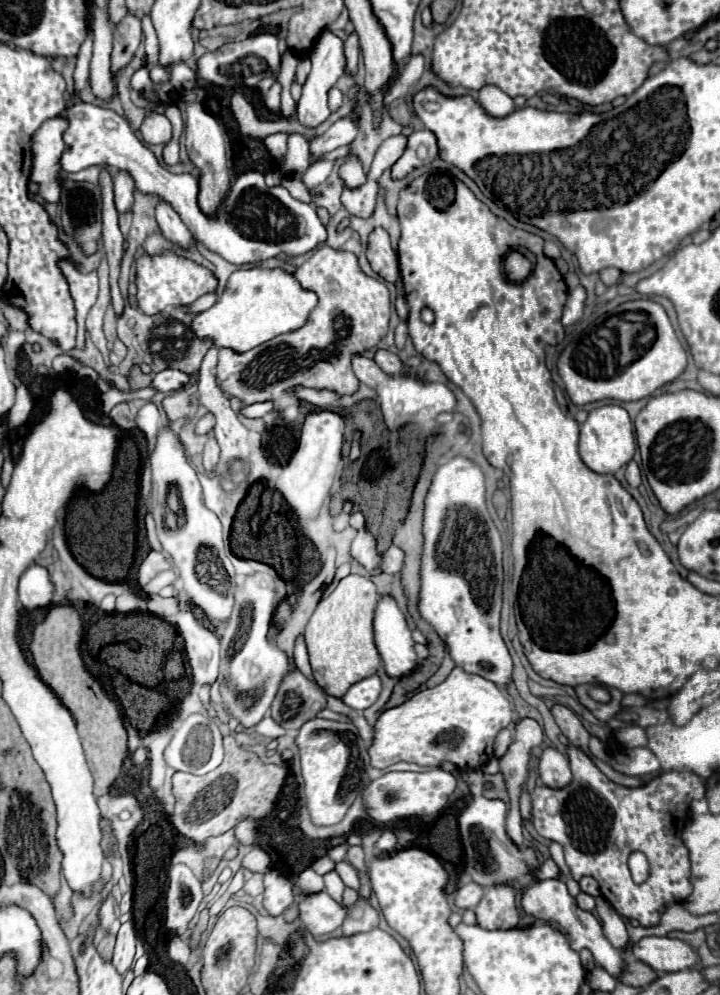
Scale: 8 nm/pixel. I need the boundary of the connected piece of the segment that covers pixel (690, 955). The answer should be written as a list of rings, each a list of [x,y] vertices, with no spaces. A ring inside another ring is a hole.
[[[647,936],[633,944],[633,956],[649,964],[655,972],[677,972],[699,964],[697,952],[677,938]]]

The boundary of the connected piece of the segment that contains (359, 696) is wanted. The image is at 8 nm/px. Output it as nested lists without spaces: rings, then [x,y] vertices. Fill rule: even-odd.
[[[375,674],[351,686],[343,696],[343,702],[355,710],[365,710],[379,698],[379,694],[381,694],[381,678]]]

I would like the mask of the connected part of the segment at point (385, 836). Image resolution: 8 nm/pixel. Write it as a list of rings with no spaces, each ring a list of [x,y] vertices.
[[[385,830],[385,832],[381,834],[381,838],[377,840],[375,848],[377,848],[379,852],[389,852],[389,850],[393,850],[393,848],[395,848],[395,844],[397,844],[395,834],[393,834],[391,830]]]

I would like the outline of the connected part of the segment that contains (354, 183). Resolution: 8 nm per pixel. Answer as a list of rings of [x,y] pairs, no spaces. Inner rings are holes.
[[[353,156],[345,158],[345,164],[341,166],[339,174],[341,174],[344,186],[349,186],[349,188],[357,188],[357,186],[367,182],[367,174],[363,172],[361,162],[357,158],[353,158]]]

